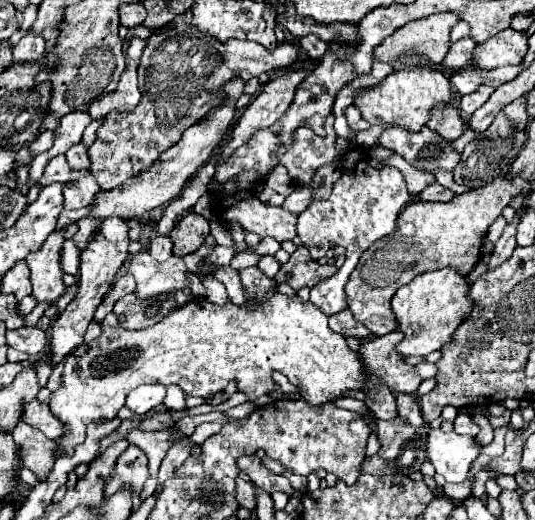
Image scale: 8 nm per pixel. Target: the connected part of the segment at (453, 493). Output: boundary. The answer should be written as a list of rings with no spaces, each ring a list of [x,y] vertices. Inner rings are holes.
[[[445,483],[443,487],[441,487],[441,495],[445,495],[447,499],[451,499],[451,501],[461,501],[463,499],[463,495],[469,495],[471,493],[471,489],[469,489],[469,483],[463,483],[463,485],[451,485],[451,483]]]

